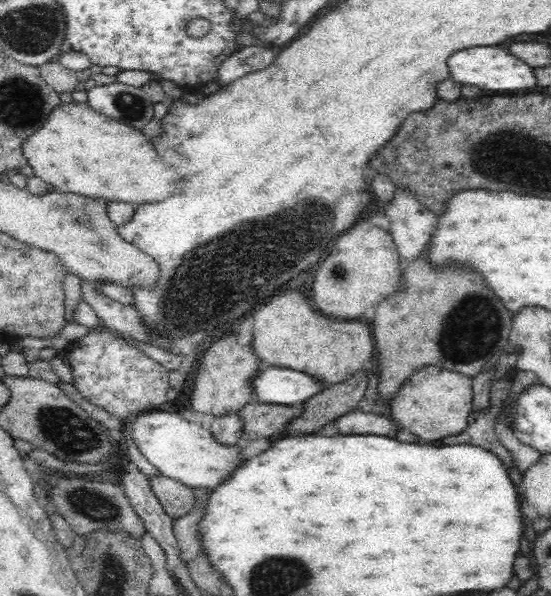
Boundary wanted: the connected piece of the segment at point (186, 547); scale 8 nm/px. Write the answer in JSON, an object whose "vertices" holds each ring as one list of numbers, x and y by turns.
{"vertices":[[189,485,188,488,193,492,195,503,185,515,177,518,172,527,179,546,180,559,185,564,191,564,202,553,198,542,198,521,205,513,207,498,212,492,209,487,191,487]]}

